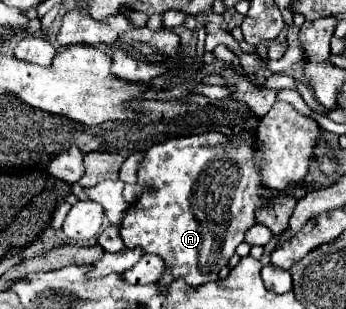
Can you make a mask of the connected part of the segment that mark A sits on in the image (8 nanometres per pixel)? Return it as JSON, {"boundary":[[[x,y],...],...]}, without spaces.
{"boundary":[[[201,133],[195,137],[175,137],[145,151],[145,159],[139,165],[139,183],[153,187],[137,203],[133,203],[121,223],[121,237],[125,247],[141,247],[145,253],[155,253],[165,259],[169,271],[159,279],[161,287],[167,287],[173,279],[185,277],[189,285],[203,285],[219,277],[219,269],[229,263],[239,243],[243,243],[245,231],[255,223],[255,209],[261,207],[257,175],[259,163],[251,161],[253,147],[235,143],[221,133]]]}

